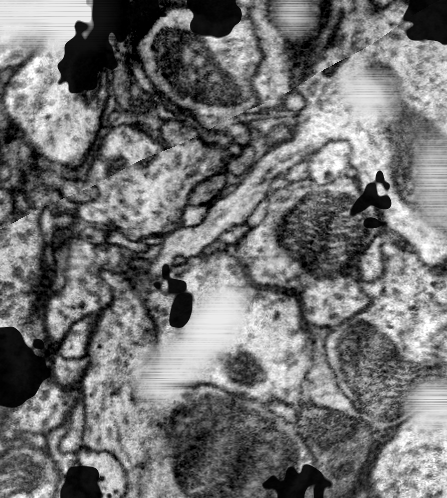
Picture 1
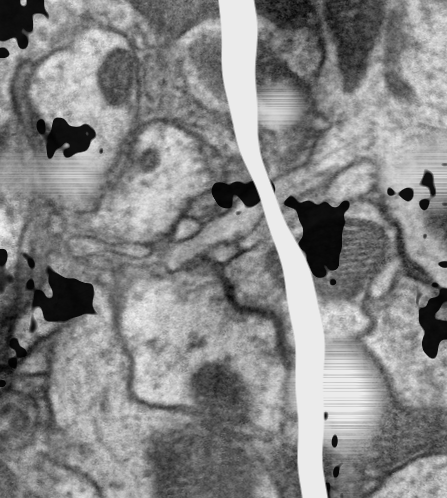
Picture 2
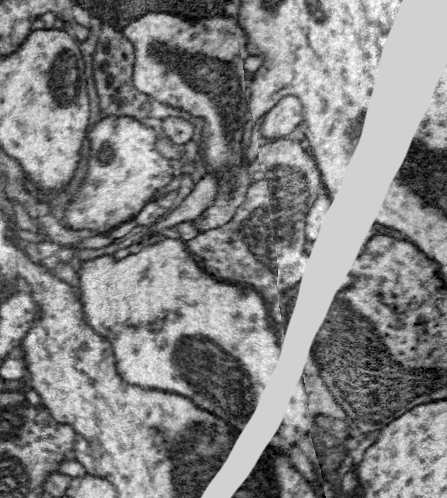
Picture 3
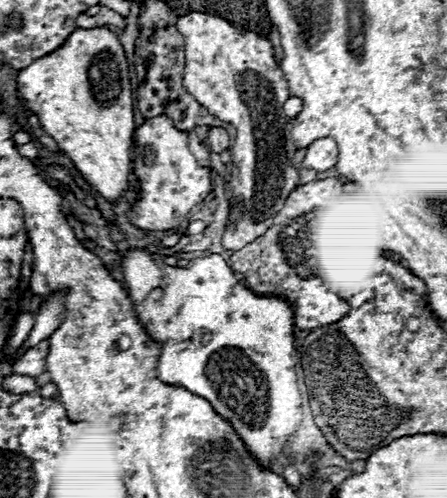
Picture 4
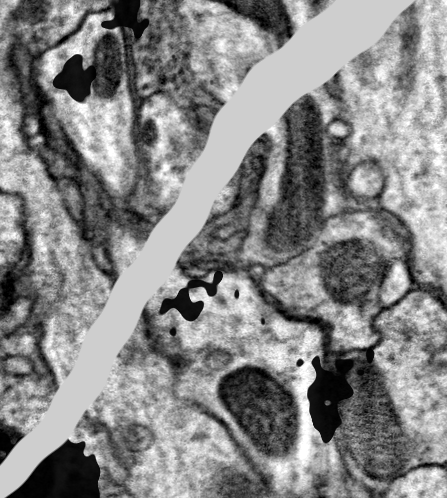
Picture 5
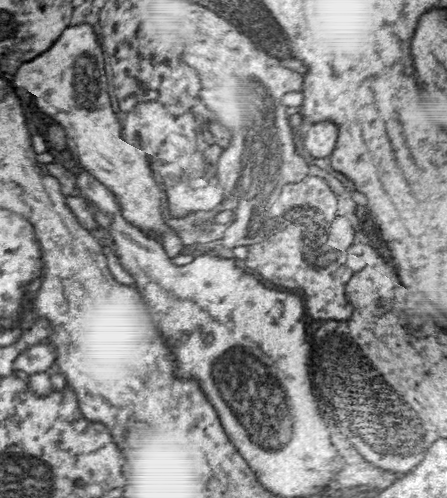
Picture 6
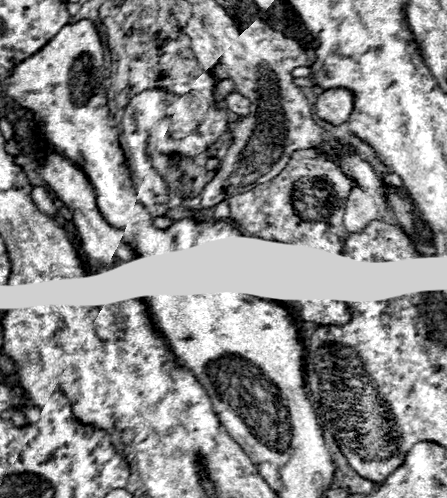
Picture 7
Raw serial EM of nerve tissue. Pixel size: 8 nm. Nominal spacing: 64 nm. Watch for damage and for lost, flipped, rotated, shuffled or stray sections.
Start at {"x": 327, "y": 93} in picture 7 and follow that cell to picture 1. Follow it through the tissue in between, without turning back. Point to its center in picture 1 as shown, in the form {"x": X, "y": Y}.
{"x": 329, "y": 163}

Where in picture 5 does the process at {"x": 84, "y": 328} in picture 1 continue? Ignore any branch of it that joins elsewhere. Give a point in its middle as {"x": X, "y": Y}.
{"x": 23, "y": 342}

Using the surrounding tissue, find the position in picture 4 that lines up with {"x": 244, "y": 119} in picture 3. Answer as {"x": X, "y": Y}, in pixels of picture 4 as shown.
{"x": 279, "y": 131}

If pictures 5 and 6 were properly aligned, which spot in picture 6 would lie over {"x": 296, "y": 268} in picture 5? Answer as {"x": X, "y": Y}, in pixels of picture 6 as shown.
{"x": 275, "y": 243}

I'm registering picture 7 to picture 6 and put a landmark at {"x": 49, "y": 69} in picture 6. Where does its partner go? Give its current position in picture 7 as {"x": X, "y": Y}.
{"x": 44, "y": 71}

